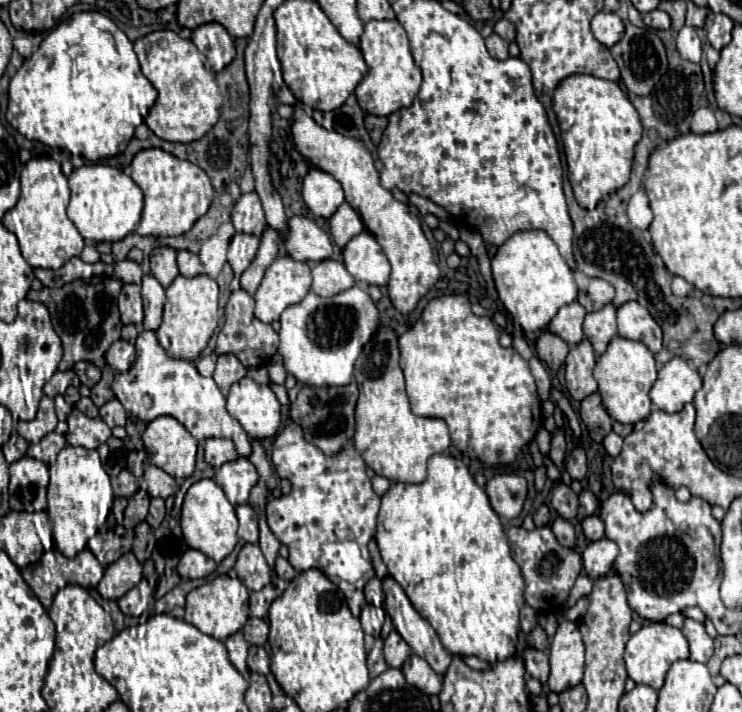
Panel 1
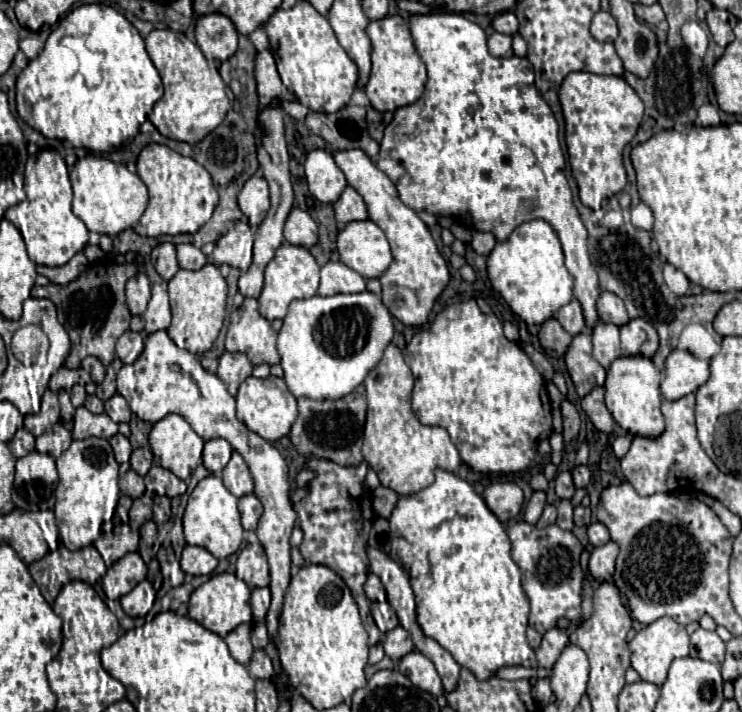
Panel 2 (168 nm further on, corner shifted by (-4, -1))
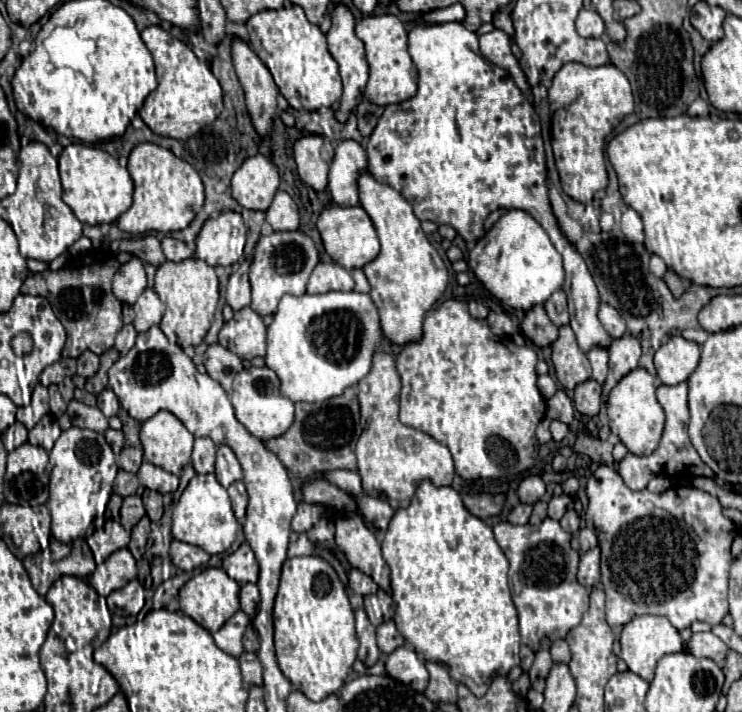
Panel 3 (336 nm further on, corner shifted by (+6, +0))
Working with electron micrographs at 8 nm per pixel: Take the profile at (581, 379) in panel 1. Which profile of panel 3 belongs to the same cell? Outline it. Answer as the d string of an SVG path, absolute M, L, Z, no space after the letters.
M570 325L560 327L560 337L552 343L552 363L558 381L568 391L572 391L578 383L590 379L590 363L586 359L586 353L578 347Z

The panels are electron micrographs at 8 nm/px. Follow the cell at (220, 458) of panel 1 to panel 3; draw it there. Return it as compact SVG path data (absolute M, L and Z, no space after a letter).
M196 439L192 451L192 465L196 473L212 473L214 471L216 445L212 439Z

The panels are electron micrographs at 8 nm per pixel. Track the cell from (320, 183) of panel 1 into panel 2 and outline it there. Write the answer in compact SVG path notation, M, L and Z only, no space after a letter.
M324 148L308 152L304 170L310 192L324 204L334 204L348 184L344 172L334 162L334 154Z

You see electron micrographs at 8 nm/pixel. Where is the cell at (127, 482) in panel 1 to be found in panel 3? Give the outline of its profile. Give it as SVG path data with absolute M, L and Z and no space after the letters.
M120 469L118 477L114 481L114 491L118 495L122 495L122 497L128 497L128 495L136 495L138 485L140 485L140 481L138 481L138 477L134 473L128 473L128 471Z

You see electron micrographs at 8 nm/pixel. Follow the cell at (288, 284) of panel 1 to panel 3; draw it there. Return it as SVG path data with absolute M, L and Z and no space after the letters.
M282 231L282 233L272 233L266 237L258 239L256 251L254 251L254 261L250 265L250 283L252 283L252 309L264 317L264 315L274 315L278 301L282 295L304 295L306 293L306 283L312 273L312 269L318 263L318 251L308 235L302 231Z

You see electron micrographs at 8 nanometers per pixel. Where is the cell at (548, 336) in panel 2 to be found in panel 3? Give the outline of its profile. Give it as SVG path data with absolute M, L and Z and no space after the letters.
M536 305L530 309L522 321L522 333L536 345L546 347L558 339L558 327L548 319L544 305Z

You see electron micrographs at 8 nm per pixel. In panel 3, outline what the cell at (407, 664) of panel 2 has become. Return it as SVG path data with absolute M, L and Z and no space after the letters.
M398 647L386 657L386 673L396 681L410 685L414 691L424 693L428 685L428 669L412 647Z

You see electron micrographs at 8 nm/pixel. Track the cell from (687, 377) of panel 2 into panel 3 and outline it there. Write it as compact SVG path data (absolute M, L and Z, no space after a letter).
M672 335L654 355L654 365L662 385L678 385L688 381L700 361L700 345Z

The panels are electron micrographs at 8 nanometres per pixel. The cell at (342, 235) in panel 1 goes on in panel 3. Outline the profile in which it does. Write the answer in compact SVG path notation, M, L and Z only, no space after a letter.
M344 141L336 147L336 157L330 165L328 191L332 195L332 203L340 207L358 205L358 187L356 179L360 171L366 171L368 161L360 143Z

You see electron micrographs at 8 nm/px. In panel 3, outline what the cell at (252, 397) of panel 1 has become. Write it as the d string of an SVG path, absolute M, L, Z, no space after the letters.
M250 367L234 377L234 393L230 399L236 411L236 419L246 427L248 433L258 437L260 441L280 437L294 421L294 403L286 397L280 397L278 387L280 381L268 367Z

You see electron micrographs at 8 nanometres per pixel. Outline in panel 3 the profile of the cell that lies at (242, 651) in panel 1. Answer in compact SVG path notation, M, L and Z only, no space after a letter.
M238 611L234 617L230 617L230 621L226 621L226 625L222 625L222 629L218 629L214 633L216 645L224 653L228 653L232 657L240 657L244 651L242 635L244 635L248 623L250 623L250 617L246 617L246 613L242 613L242 611Z

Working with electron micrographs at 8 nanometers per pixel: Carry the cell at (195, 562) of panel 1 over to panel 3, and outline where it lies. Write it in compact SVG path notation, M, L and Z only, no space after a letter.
M172 541L172 547L170 547L170 557L172 557L172 563L176 567L180 567L182 571L194 571L202 565L208 563L210 555L200 549L200 547L194 547L190 543L182 543L182 541Z

